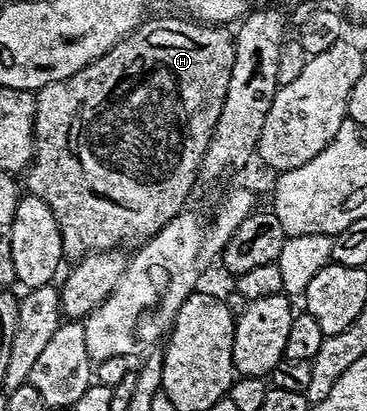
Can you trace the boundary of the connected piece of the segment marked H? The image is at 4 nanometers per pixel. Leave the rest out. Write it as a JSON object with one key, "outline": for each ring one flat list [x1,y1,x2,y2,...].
{"outline":[[147,18,132,33,120,40,104,57,92,61,72,77,44,85,36,93,34,100,34,157,25,172,24,187,29,194,40,197,52,209,56,225,62,238,62,254,67,260,77,261,92,255,95,251,113,251,121,248,121,243,141,245,151,239,172,217,176,217,187,206,186,198,200,175,202,158,208,147,208,141,214,132,220,109,224,105,224,93,228,93,228,77,232,73,234,60,234,36,225,26,207,25,189,18,154,19]]}

